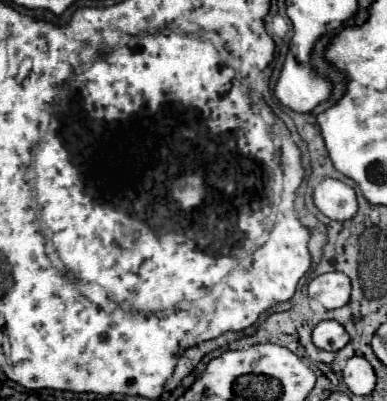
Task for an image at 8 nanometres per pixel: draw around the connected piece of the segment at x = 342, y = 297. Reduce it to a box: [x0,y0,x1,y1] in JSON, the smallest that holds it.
[308,271,352,309]

